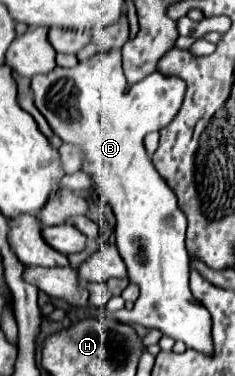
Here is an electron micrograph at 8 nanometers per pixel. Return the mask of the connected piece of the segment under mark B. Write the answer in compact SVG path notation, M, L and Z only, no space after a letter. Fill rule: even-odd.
M113 48L107 52L99 52L91 56L89 60L79 62L73 68L55 66L49 74L41 78L39 74L35 74L31 80L31 90L33 90L33 102L37 110L45 116L53 132L65 144L73 144L81 150L83 154L81 170L93 178L99 198L115 214L117 250L127 266L129 280L139 284L141 288L141 296L137 298L133 310L119 310L115 312L115 318L121 322L137 322L145 328L157 328L165 336L185 342L187 348L193 348L205 356L211 356L213 354L211 314L207 312L207 308L203 308L203 304L199 304L191 296L191 290L187 284L187 276L189 276L189 258L187 258L187 248L185 248L187 218L177 204L175 192L159 176L159 172L155 170L143 146L143 136L147 132L167 126L175 118L175 112L179 112L183 94L185 94L185 82L177 76L165 76L161 72L153 72L147 78L139 80L137 84L129 86L121 68L121 50ZM63 106L73 106L75 114L71 118L63 118Z

